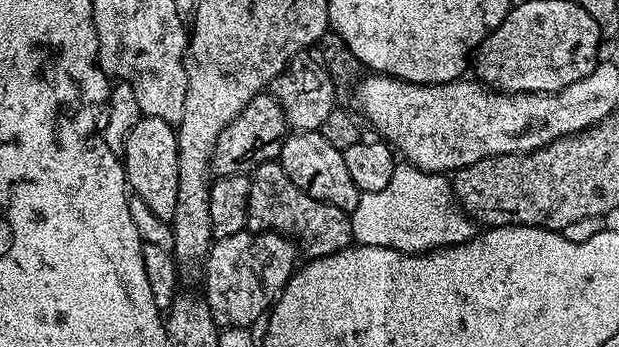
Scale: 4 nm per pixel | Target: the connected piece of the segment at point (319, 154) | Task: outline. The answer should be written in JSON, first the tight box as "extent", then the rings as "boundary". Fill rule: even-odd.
{"extent":[279,130,362,212],"boundary":[[[303,130],[290,133],[281,149],[279,161],[283,172],[287,172],[287,176],[291,176],[294,184],[303,188],[307,196],[346,212],[352,212],[359,204],[362,192],[355,180],[351,180],[351,172],[347,172],[344,153],[318,131]]]}

